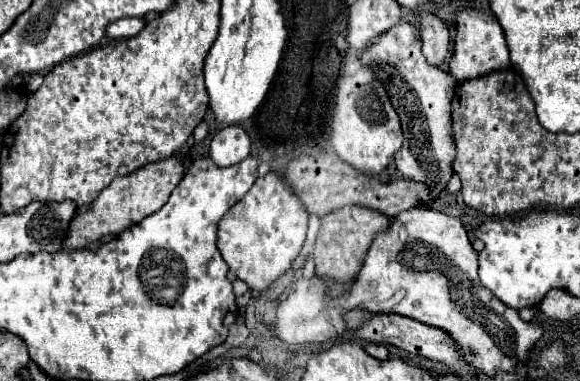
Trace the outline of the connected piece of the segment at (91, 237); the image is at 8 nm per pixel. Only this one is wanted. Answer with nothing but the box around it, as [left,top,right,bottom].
[63,157,183,249]

